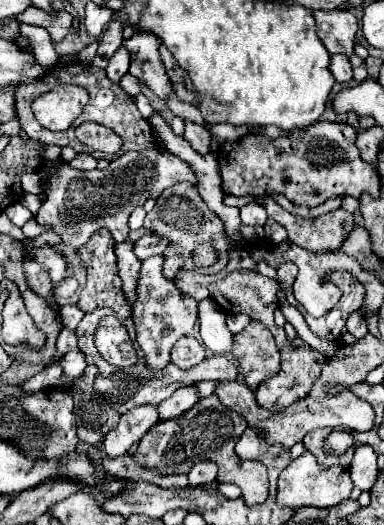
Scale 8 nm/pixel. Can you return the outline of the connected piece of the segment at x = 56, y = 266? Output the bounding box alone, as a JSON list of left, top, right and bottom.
[19,240,67,284]

